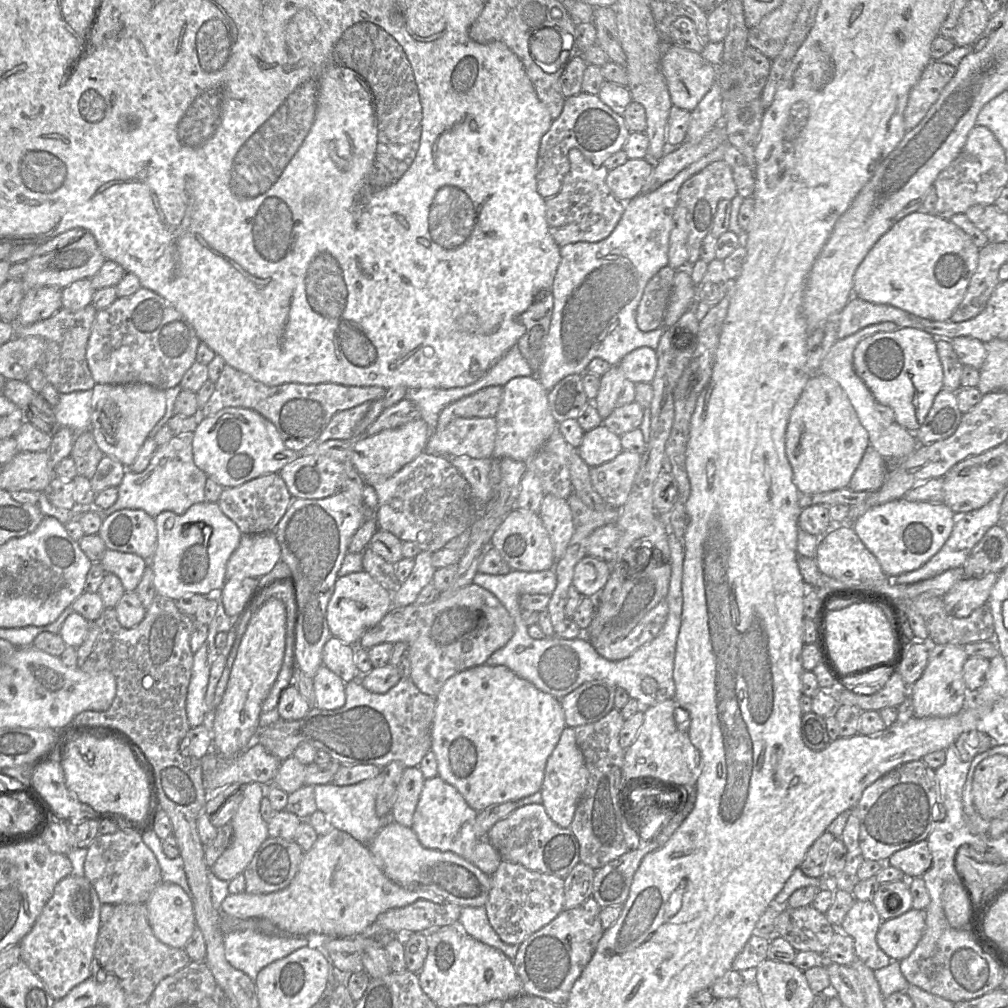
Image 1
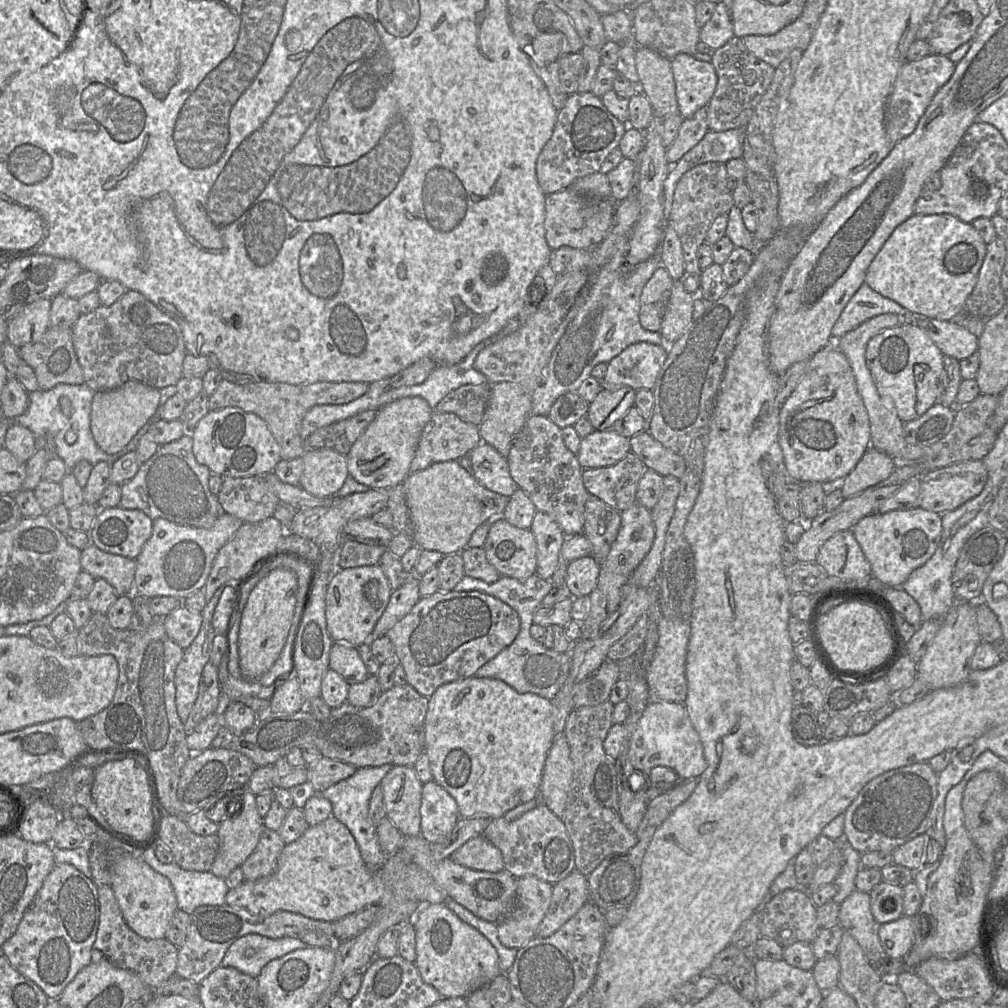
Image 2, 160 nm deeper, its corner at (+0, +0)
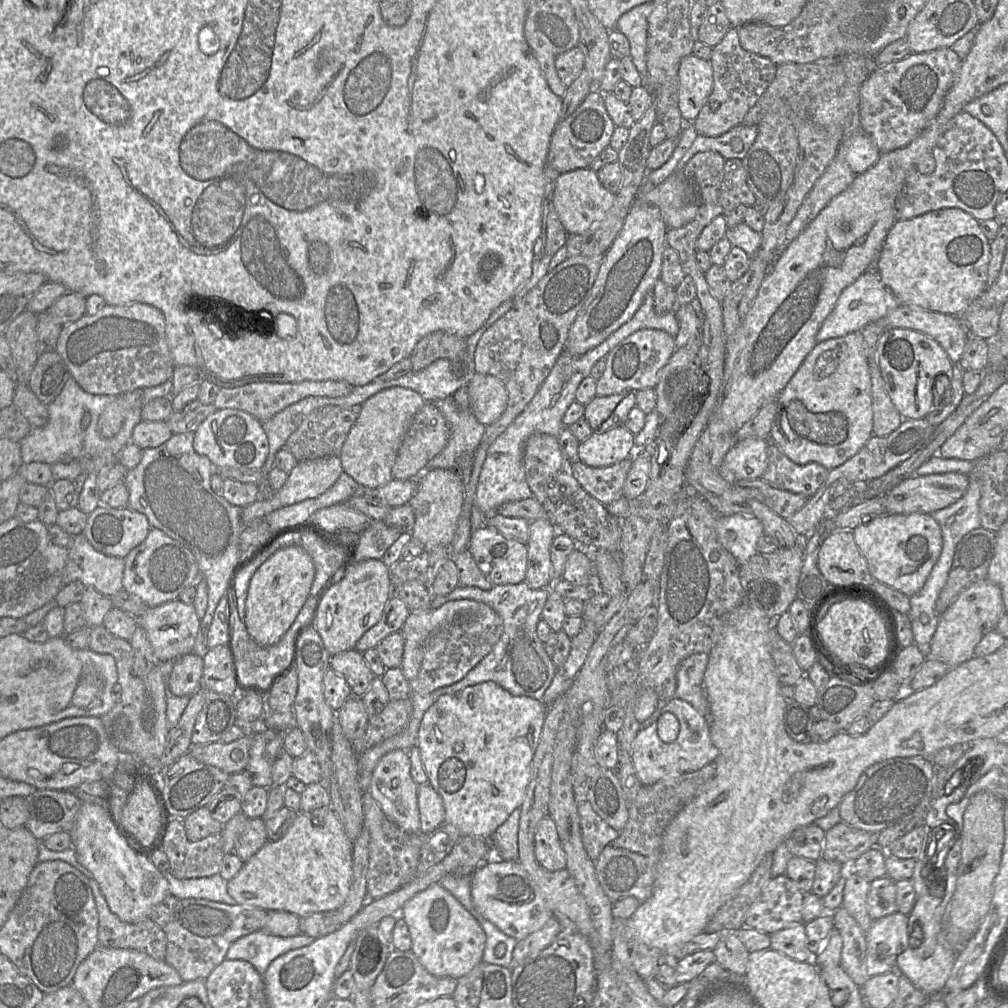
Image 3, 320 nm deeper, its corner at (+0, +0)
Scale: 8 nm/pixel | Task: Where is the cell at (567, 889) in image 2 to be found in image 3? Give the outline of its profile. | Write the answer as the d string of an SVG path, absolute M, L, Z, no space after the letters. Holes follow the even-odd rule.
M551 917L541 929L517 942L512 953L511 969L545 949L562 932L558 919Z

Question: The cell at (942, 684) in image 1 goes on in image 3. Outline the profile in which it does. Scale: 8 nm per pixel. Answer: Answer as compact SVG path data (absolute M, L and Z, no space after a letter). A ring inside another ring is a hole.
M987 578L964 591L939 617L936 632L931 641L929 656L946 663L950 668L974 657L974 650L983 636L996 629L1000 617L1006 613L999 586Z

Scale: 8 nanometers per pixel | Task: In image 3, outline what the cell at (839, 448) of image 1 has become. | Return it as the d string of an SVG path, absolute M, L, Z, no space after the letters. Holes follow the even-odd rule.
M861 331L817 343L778 396L777 404L770 441L792 462L814 462L830 471L856 455L873 436L872 384Z

